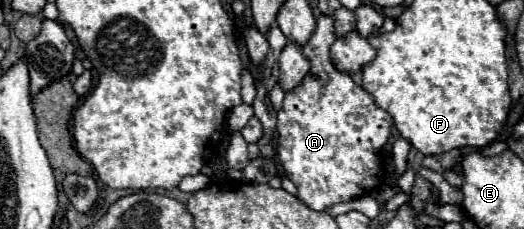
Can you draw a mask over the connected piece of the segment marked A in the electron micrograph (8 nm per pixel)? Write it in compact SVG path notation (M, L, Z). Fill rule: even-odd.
M317 16L317 30L303 46L303 54L311 62L311 70L301 80L301 84L285 92L283 108L277 116L277 160L285 176L295 184L297 198L311 210L327 210L333 204L353 200L357 196L369 194L385 184L385 172L381 164L381 148L389 140L391 116L379 108L369 92L353 82L347 72L335 68L331 60L331 44L337 40L331 16Z

